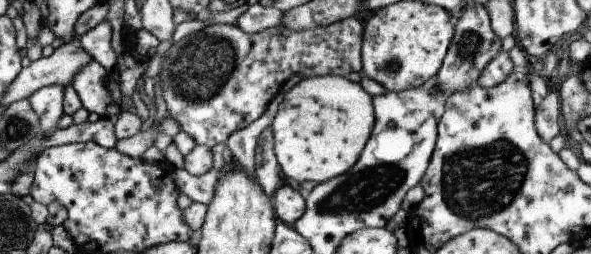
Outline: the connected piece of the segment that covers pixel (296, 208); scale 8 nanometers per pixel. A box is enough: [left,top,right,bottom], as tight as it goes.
[271,177,305,224]

